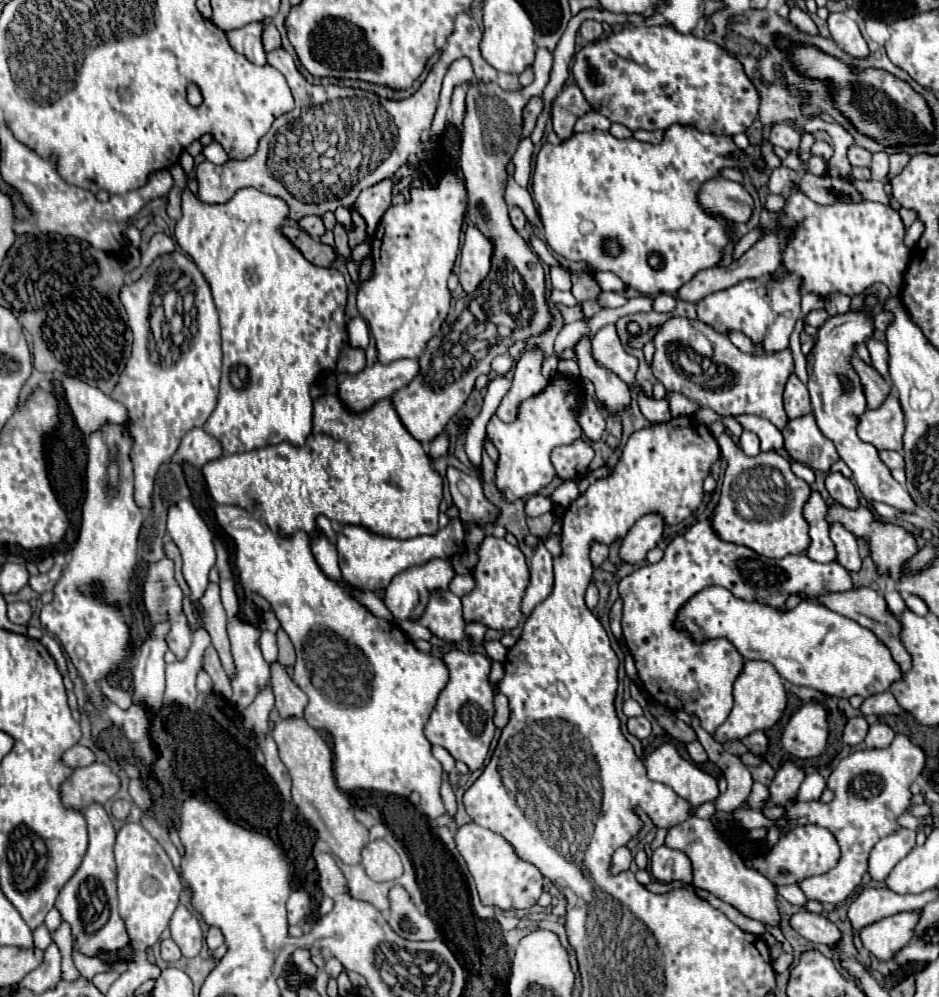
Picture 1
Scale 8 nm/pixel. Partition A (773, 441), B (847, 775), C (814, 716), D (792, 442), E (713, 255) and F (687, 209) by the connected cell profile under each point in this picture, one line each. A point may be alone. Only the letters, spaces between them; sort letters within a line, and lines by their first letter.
A
B
C
D
E F

